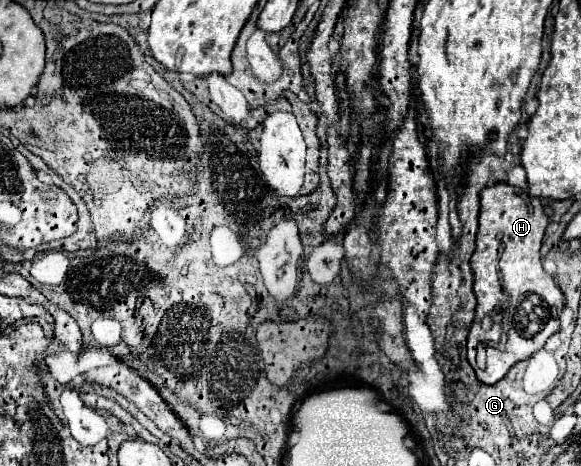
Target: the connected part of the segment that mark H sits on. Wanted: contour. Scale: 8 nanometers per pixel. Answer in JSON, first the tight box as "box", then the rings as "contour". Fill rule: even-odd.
{"box":[467,183,565,385],"contour":[[[507,183],[489,185],[481,189],[479,197],[477,249],[471,257],[477,309],[467,337],[467,357],[477,379],[485,385],[493,385],[503,379],[515,363],[529,359],[559,331],[559,313],[565,305],[565,297],[555,279],[541,265],[539,249],[549,223],[541,199],[529,199],[527,191]],[[485,319],[491,321],[489,329],[483,327]],[[479,345],[487,351],[487,365],[483,369],[477,367],[475,361]]]}

